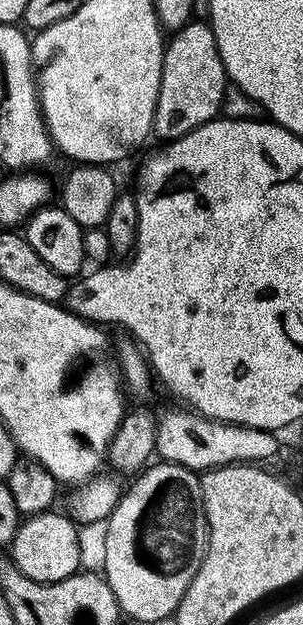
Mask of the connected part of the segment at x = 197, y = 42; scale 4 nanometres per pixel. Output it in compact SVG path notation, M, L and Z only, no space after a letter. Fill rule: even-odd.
M181 37L170 38L165 44L159 97L153 114L152 134L158 135L161 141L175 140L218 118L222 114L221 106L225 103L227 76L216 41L211 37L177 38Z

